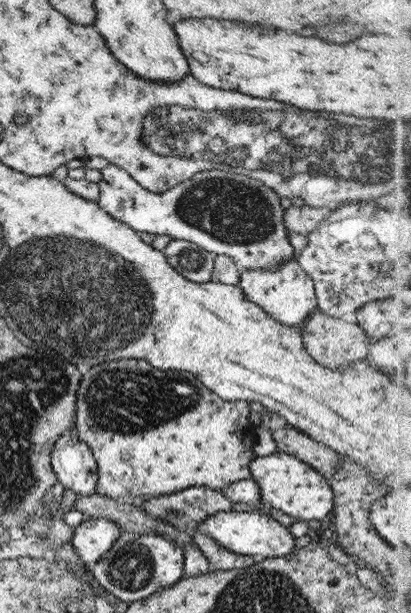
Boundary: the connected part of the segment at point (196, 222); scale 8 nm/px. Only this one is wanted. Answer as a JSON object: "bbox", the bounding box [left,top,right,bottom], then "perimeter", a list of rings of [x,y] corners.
{"bbox":[97,164,294,271],"perimeter":[[[108,164],[102,169],[102,176],[97,186],[100,191],[97,204],[107,214],[136,233],[167,235],[170,239],[187,240],[214,255],[230,256],[240,271],[273,268],[294,255],[292,246],[288,243],[289,232],[282,221],[284,209],[278,202],[279,196],[272,188],[258,183],[258,180],[249,176],[238,175],[224,169],[200,171],[193,175],[190,184],[188,180],[183,185],[177,183],[168,191],[157,194],[138,185],[138,182],[134,181],[123,169]]]}

